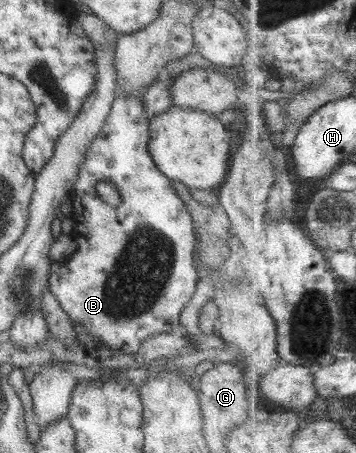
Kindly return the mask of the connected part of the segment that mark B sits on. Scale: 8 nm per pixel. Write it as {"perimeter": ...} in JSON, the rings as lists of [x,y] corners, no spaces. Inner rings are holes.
{"perimeter":[[[116,88],[115,99],[113,100],[108,119],[104,121],[100,133],[90,143],[88,155],[86,155],[86,159],[84,159],[84,163],[82,163],[82,167],[78,171],[78,180],[73,185],[74,191],[69,194],[74,210],[70,216],[75,220],[74,230],[70,235],[76,241],[76,252],[66,262],[52,261],[50,268],[51,275],[49,276],[49,291],[55,296],[55,300],[63,308],[63,311],[70,317],[71,322],[77,322],[78,325],[83,326],[83,329],[90,336],[97,338],[99,342],[103,342],[103,345],[107,346],[110,350],[119,350],[126,354],[138,352],[148,337],[164,332],[171,332],[173,328],[179,326],[180,313],[184,306],[190,302],[200,278],[194,264],[195,241],[197,240],[194,219],[186,209],[182,198],[178,196],[173,182],[156,169],[152,155],[150,155],[150,119],[148,119],[143,109],[143,102],[141,102],[143,92],[144,89],[141,92],[135,92],[135,94],[125,94],[121,88]],[[101,181],[112,182],[116,186],[121,196],[121,202],[118,206],[112,207],[106,201],[100,199],[96,186]]]}

